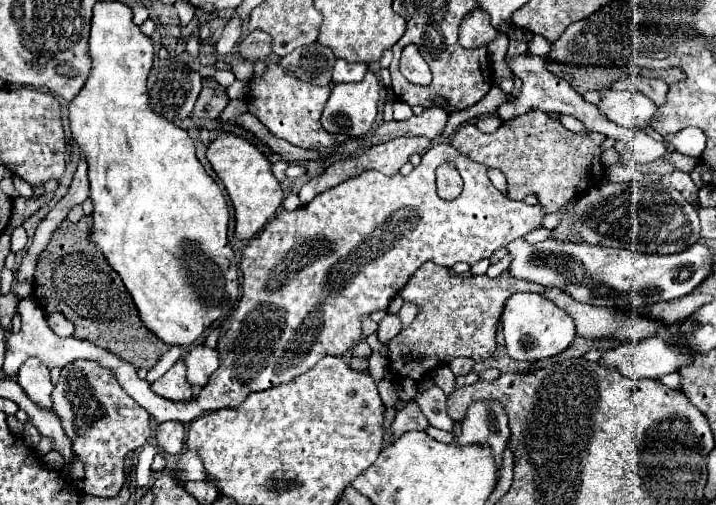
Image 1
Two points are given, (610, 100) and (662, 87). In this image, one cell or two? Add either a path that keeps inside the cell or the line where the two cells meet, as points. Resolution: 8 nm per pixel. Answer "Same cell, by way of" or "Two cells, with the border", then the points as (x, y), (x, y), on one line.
Two cells, with the border (613, 88), (619, 91), (629, 90), (642, 93), (658, 106)

